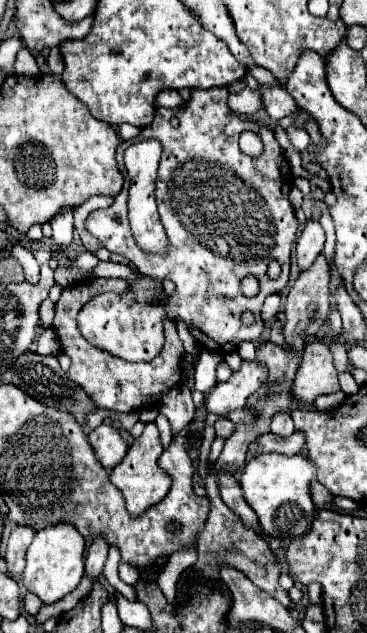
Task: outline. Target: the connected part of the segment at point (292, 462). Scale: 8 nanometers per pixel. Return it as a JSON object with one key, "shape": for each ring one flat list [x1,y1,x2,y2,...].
{"shape":[[264,453,246,463,240,477,244,499,256,511,258,521,268,535,298,537,310,529,316,513,316,505,310,495,310,485,312,481,316,481,316,473,318,467,300,453,292,457,280,453]]}

